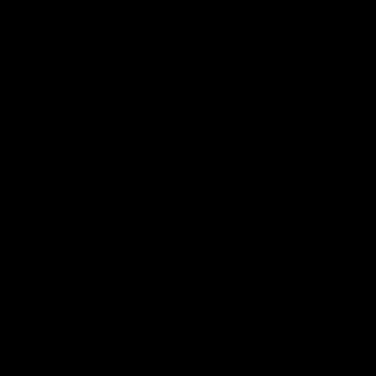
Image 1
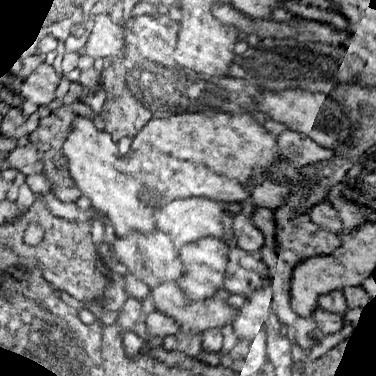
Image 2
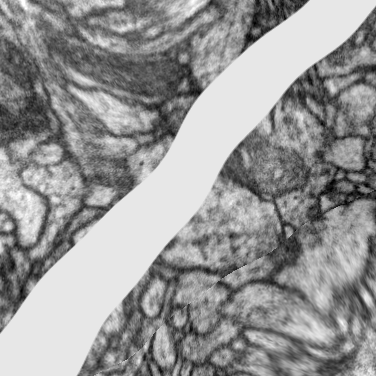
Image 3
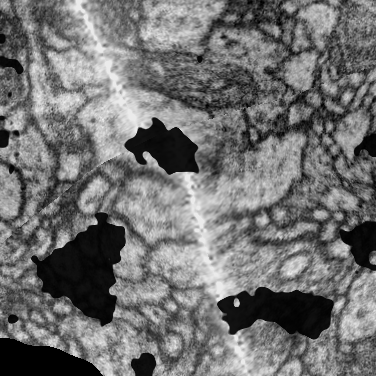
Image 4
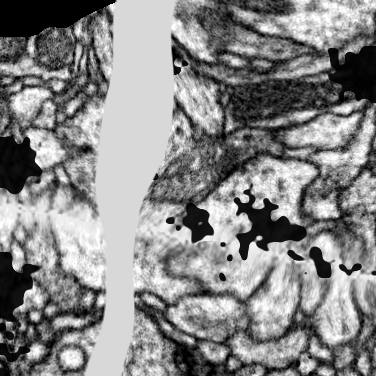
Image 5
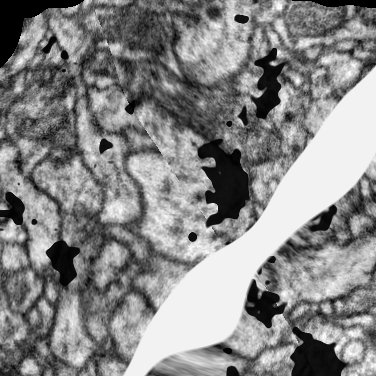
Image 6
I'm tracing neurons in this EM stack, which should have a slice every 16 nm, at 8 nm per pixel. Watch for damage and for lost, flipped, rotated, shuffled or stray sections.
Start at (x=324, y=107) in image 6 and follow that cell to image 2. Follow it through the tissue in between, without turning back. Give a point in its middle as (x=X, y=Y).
(x=104, y=38)

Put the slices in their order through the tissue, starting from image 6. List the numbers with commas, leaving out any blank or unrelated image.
6, 5, 4, 3, 2

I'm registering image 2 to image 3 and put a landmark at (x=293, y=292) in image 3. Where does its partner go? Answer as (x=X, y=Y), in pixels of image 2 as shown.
(x=136, y=230)

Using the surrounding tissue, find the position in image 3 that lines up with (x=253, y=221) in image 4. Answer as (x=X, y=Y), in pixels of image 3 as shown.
(x=362, y=300)

